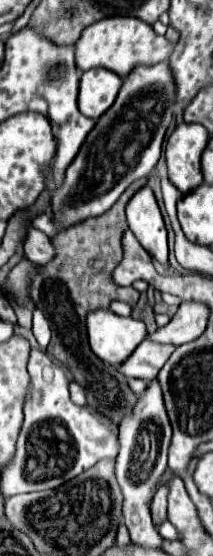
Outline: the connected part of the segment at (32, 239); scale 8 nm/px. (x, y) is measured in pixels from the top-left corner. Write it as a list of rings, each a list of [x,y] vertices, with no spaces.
[[[33,226],[27,230],[27,238],[23,242],[23,250],[25,250],[27,260],[37,262],[37,264],[49,262],[53,258],[53,254],[55,254],[49,236],[43,234],[41,230],[33,228]]]

